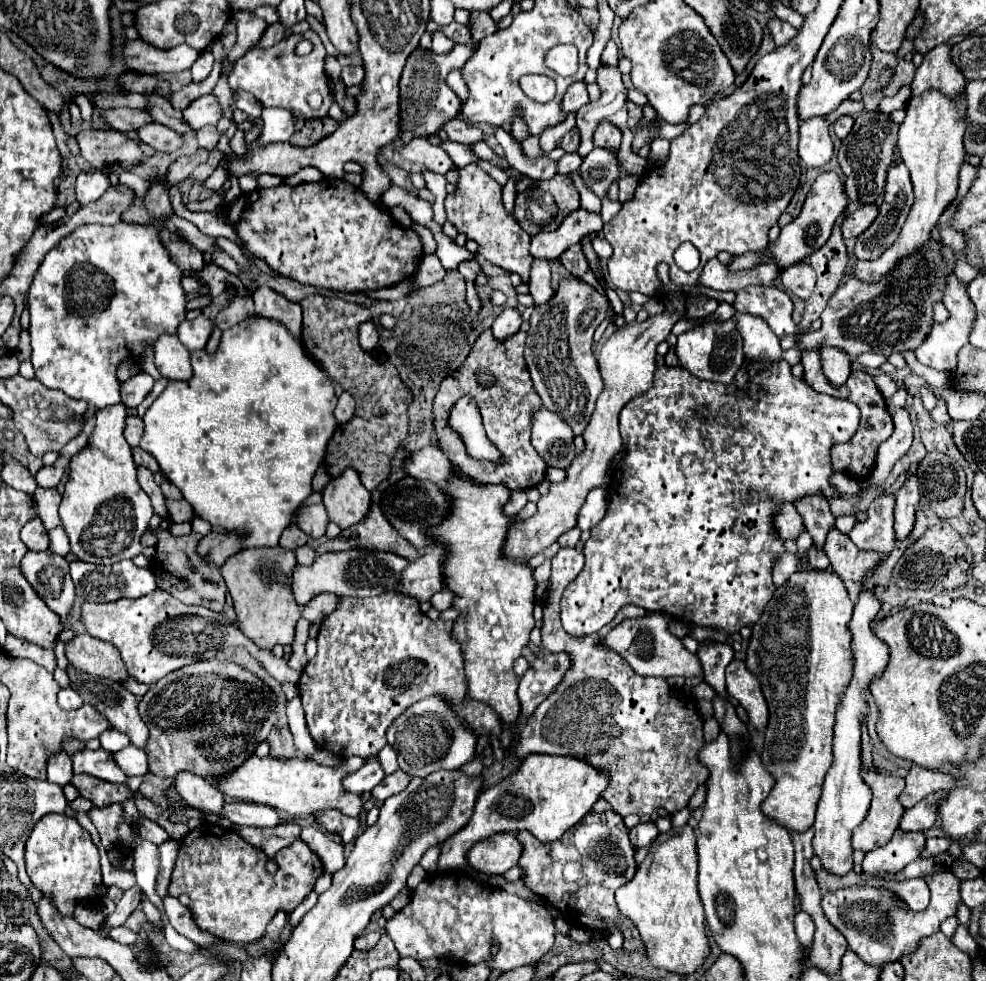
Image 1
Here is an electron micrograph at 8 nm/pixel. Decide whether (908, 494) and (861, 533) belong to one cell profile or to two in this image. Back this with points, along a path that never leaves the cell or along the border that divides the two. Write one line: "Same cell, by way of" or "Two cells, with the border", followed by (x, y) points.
Two cells, with the border (894, 493), (895, 522), (893, 527), (895, 532), (895, 539), (897, 540)

